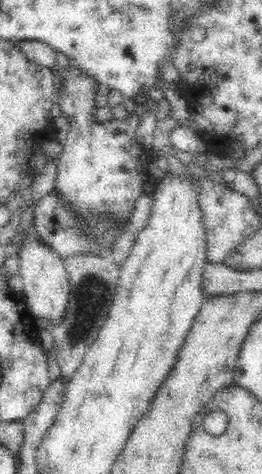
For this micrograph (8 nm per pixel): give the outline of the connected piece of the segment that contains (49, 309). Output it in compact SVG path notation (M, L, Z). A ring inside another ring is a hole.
M34 233L25 236L19 249L19 274L23 283L22 292L25 294L25 305L35 318L44 319L46 326L57 326L66 315L69 295L71 292L68 272L63 259L52 249L46 248Z

